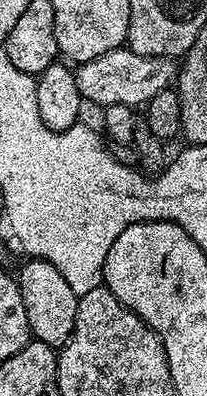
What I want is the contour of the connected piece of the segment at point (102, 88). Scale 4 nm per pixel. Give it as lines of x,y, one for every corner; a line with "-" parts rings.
128,46
111,50
107,54
99,54
99,58
91,58
91,62
80,65
76,69
77,85
82,101
98,104
102,109
112,104
132,104
144,106
155,94
174,83
179,71
178,65
167,56
140,56

